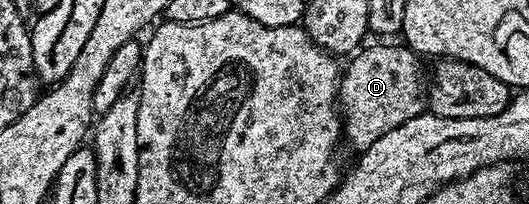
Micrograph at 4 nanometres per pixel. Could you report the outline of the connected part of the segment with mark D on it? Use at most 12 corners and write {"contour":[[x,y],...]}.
{"contour":[[360,47],[339,77],[355,150],[425,111],[420,57]]}

